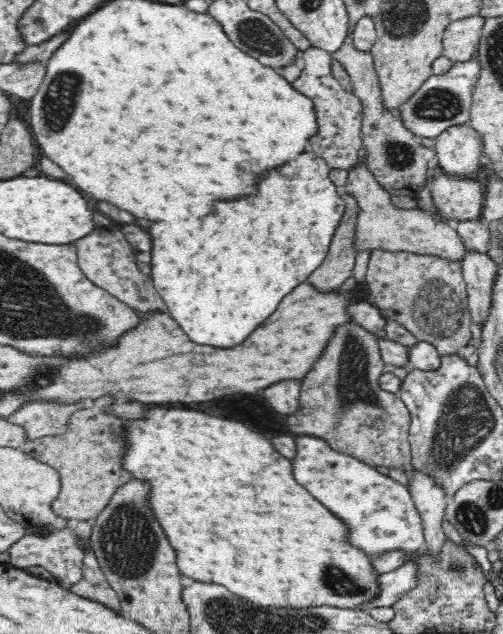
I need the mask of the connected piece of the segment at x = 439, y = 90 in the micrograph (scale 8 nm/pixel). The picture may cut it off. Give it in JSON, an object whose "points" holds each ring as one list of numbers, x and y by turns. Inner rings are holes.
{"points":[[475,52,469,60,452,63,452,67,445,74,429,75,421,88,398,106,403,124,422,139,435,138,449,126,468,123,472,106,471,93,479,71,480,60]]}

